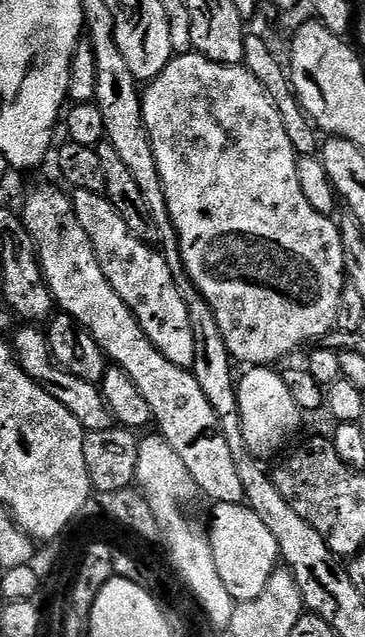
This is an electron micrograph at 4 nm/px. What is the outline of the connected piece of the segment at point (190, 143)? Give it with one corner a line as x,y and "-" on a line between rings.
191,53
188,55
175,54
173,58
167,62
166,66
149,80
150,88
141,92
142,97
142,120
146,126
148,137
152,141
152,153
156,157
156,169
160,169
160,181
164,185
164,197
168,201
168,213
172,225
178,234
178,248
182,254
182,260
186,266
186,275
194,283
195,287
201,291
204,301
208,301
208,305
214,310
216,317
216,325
220,325
220,333
224,335
224,345
228,345
230,350
231,360
237,361
238,359
245,365
274,365
277,364
277,359
282,359
285,355
290,355
297,349
301,343
306,343
309,339
321,340
323,337
330,334
335,330
338,321
338,306
342,300
342,290
348,286
345,265
344,265
344,251
345,247
341,241
341,233
339,231
339,224
335,222
331,216
324,213
316,213
316,209
312,209
312,204
308,202
308,197
304,197
304,189
300,189
300,177
298,176
298,168
296,166
299,156
294,151
292,141
288,141
288,132
284,129
284,121
280,121
280,113
276,109
276,105
272,101
272,97
264,89
264,85
260,85
260,81
256,81
256,77
247,67
241,65
233,67
232,65
224,65
212,61
208,57

